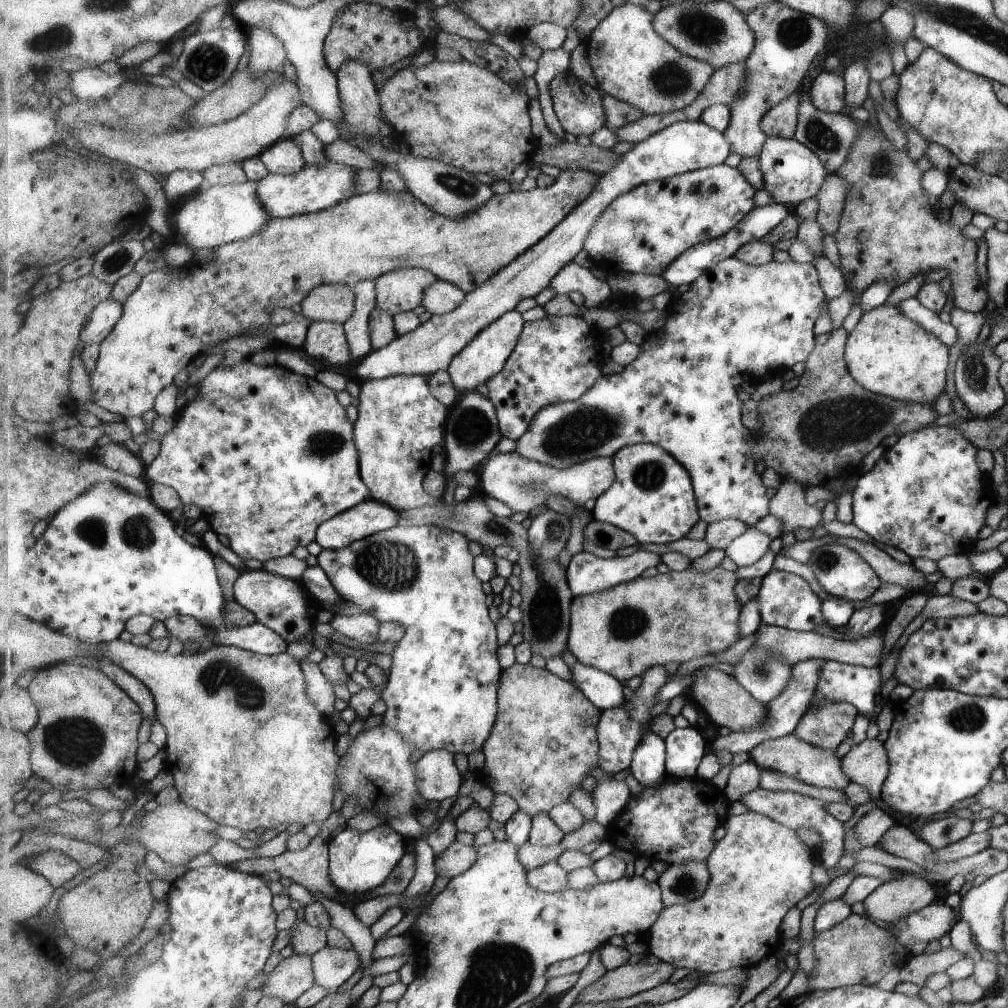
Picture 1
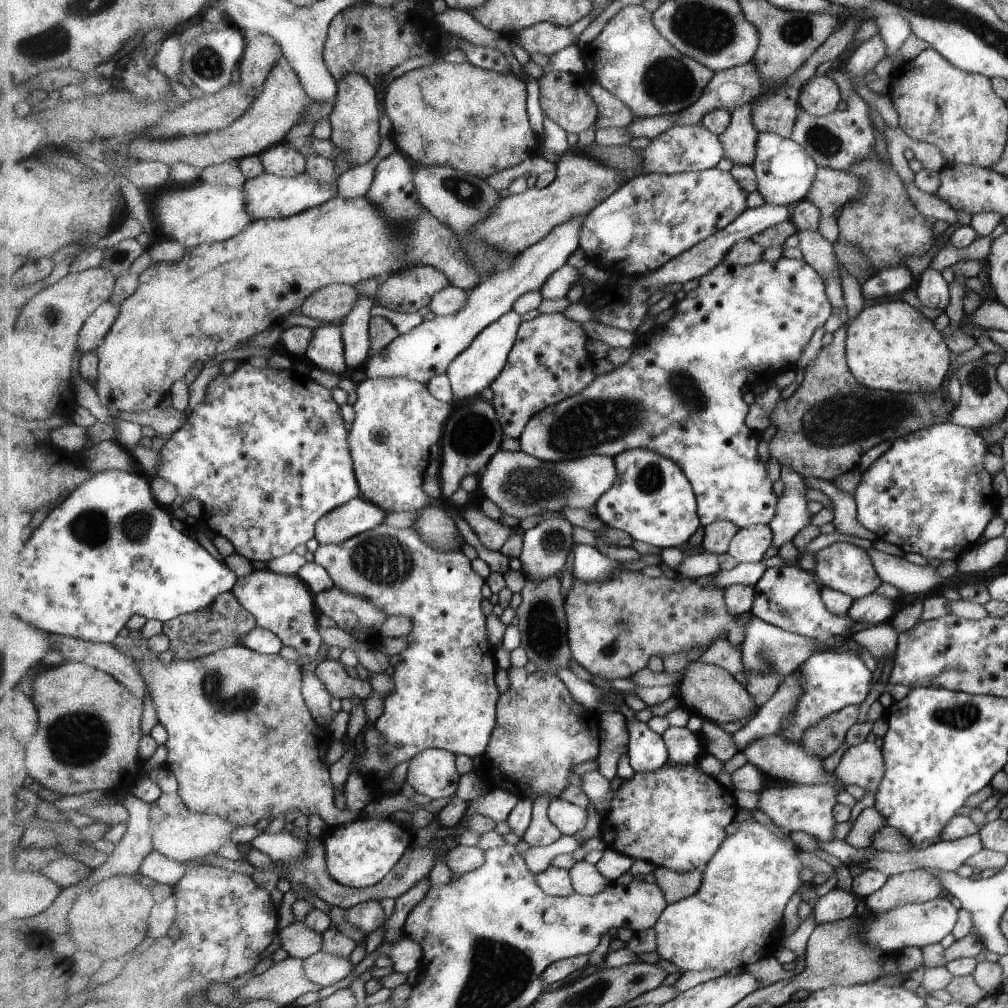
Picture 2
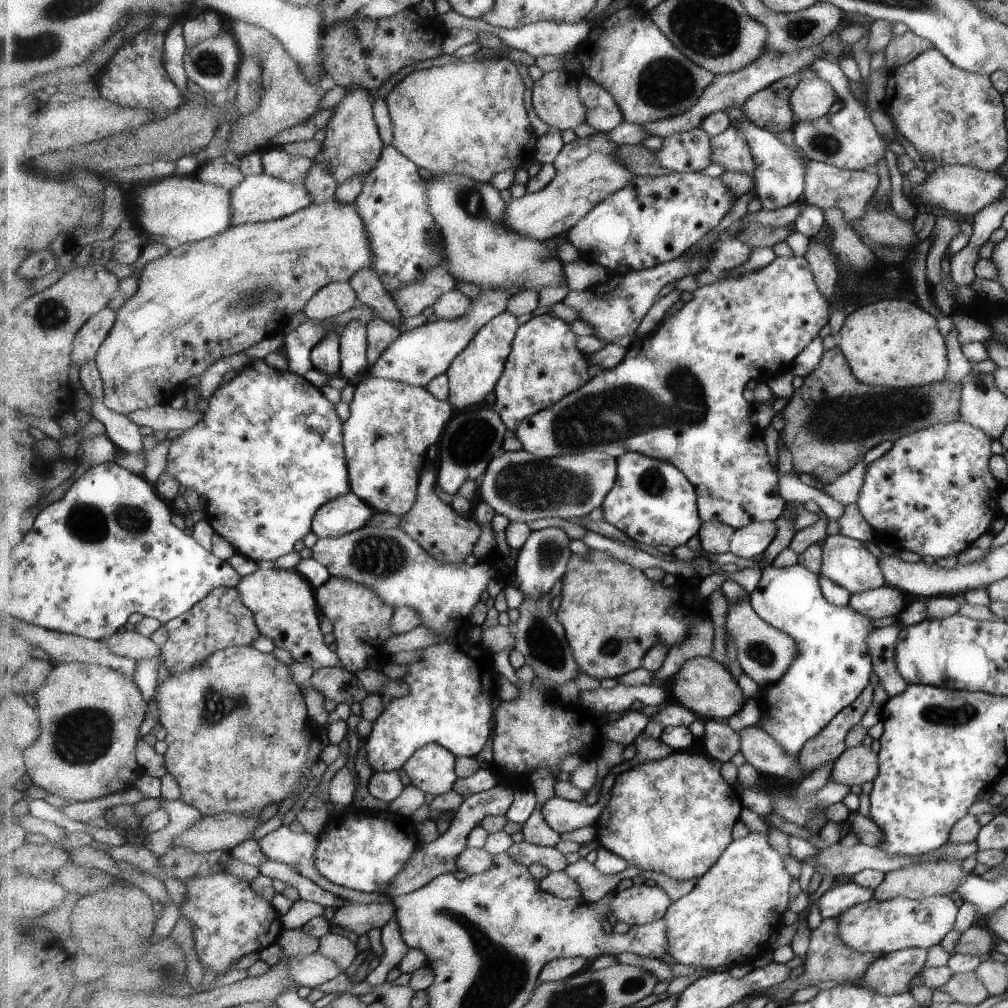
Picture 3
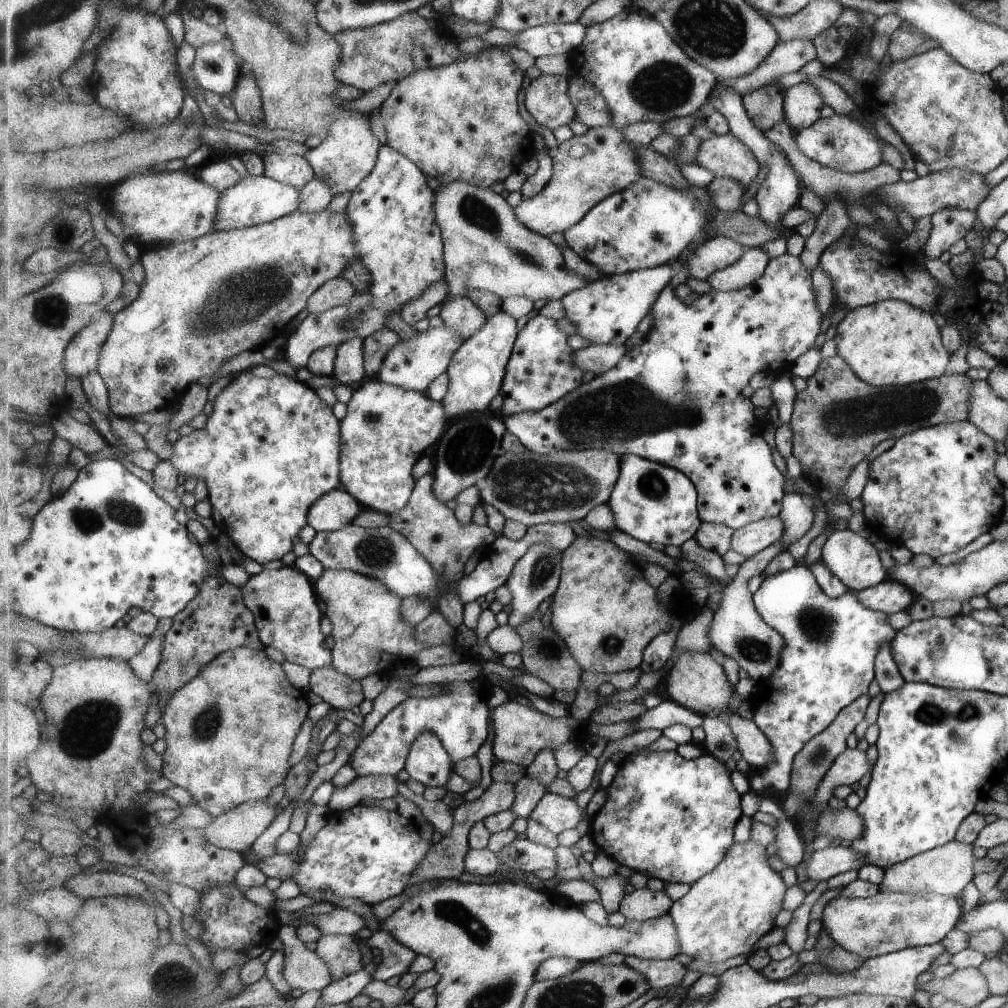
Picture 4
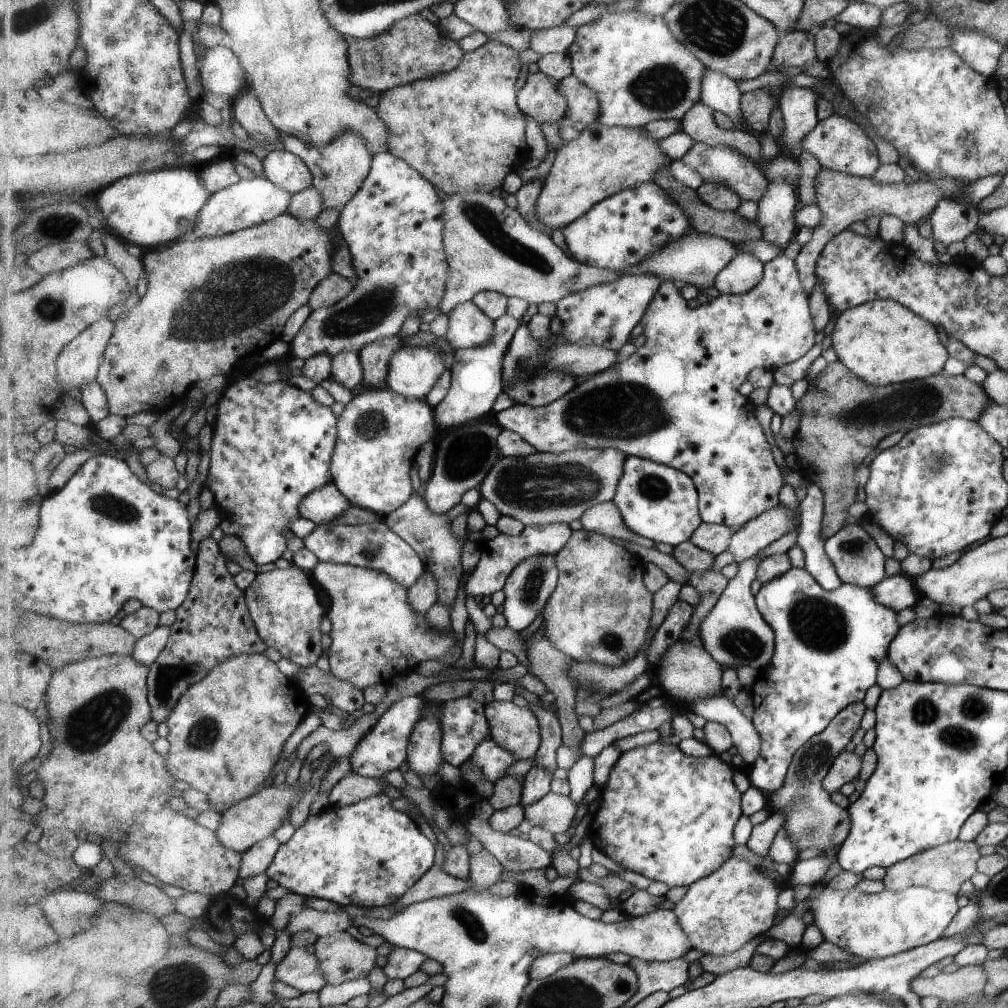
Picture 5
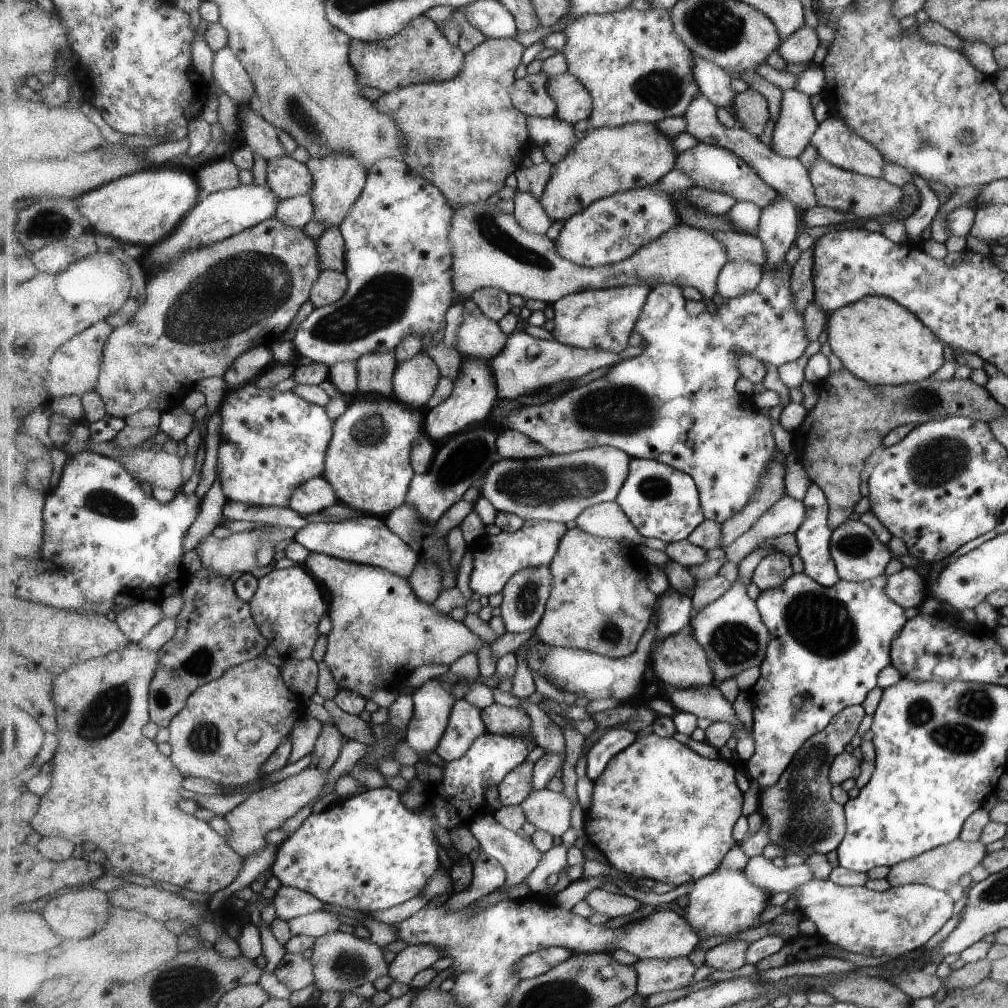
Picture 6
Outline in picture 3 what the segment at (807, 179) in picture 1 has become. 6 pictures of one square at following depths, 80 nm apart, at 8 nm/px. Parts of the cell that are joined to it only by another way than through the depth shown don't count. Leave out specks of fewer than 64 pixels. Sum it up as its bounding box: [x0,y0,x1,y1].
[727,107,807,211]

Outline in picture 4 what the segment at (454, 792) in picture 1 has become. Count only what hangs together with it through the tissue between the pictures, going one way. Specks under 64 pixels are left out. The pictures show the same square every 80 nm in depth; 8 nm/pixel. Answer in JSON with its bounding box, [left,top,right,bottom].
[405,732,453,795]

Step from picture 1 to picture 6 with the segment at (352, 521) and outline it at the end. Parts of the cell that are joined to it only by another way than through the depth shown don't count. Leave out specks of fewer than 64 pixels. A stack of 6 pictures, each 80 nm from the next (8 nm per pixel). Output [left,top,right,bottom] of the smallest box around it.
[289,478,339,516]

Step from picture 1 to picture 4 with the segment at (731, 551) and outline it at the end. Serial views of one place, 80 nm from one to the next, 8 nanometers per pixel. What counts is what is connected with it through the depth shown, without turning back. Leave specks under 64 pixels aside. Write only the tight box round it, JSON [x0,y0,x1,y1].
[731,516,785,558]

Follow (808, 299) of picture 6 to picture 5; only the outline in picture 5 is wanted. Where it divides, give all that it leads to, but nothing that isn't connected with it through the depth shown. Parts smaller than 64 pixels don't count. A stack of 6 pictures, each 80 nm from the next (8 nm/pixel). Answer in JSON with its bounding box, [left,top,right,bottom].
[796,170,971,293]

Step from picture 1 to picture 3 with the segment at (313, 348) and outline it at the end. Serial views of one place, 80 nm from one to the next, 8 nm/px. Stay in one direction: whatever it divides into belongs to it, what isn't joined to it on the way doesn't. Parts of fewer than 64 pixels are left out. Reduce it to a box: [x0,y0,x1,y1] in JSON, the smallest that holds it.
[312,330,342,376]

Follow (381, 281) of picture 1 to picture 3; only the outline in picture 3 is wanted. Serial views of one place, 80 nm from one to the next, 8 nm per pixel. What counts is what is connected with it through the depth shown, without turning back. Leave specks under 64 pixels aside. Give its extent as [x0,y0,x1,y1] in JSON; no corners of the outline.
[391,264,457,317]

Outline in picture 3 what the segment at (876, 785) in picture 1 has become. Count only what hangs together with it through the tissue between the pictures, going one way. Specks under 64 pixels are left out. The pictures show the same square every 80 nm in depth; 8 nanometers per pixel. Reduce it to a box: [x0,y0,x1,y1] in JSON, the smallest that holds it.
[827,745,878,787]

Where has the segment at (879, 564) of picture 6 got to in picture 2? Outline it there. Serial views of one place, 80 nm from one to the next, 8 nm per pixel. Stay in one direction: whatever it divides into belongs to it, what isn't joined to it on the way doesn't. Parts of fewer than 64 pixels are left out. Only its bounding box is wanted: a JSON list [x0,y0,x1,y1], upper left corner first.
[813,541,882,599]

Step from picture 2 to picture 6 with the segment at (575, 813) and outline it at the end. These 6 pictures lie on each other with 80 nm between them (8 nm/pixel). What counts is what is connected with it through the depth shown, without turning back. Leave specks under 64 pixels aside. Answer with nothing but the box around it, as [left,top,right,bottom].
[520,788,571,838]

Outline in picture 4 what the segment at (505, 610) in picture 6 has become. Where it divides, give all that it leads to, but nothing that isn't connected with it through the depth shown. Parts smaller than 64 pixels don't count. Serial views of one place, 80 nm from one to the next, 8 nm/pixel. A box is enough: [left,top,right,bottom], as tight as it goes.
[506,542,563,629]

